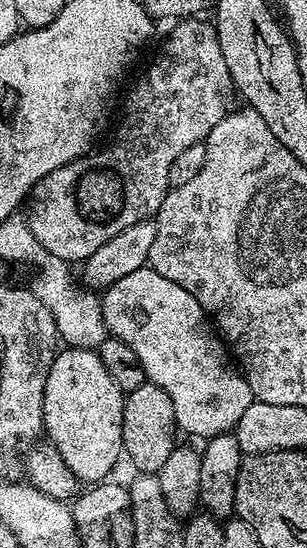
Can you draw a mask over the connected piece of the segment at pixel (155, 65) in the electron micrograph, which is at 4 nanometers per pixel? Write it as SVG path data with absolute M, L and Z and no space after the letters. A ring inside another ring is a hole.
M201 19L178 20L174 24L177 26L170 31L169 38L162 43L161 50L154 55L153 62L149 65L149 70L130 87L129 94L125 97L125 118L119 121L121 137L110 136L106 140L106 145L98 144L96 147L90 148L89 152L83 154L82 157L76 157L74 161L59 167L55 171L51 171L37 185L33 186L31 196L27 201L27 209L29 205L27 220L31 231L35 235L35 239L41 244L42 250L48 253L50 257L55 257L58 261L66 263L74 263L73 261L84 263L91 255L95 255L95 251L99 251L99 247L103 247L111 238L119 235L119 231L127 231L127 227L131 227L135 222L146 220L150 215L156 214L157 208L161 206L166 193L170 190L169 172L172 169L172 164L175 163L175 159L187 147L191 147L192 144L204 142L205 138L208 137L211 130L215 127L215 123L219 123L219 119L225 117L227 110L230 108L229 92L233 93L235 89L233 79L227 69L227 59L219 45L216 28L210 22L208 25L205 21L197 20Z

